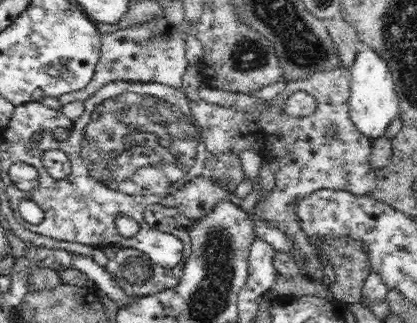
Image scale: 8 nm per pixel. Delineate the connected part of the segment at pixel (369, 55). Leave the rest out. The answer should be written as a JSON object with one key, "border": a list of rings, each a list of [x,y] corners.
{"border":[[[357,41],[357,55],[350,67],[350,72],[350,96],[348,99],[350,119],[361,134],[373,141],[384,136],[391,121],[399,115],[399,98],[394,88],[394,79],[387,62],[361,41]]]}

